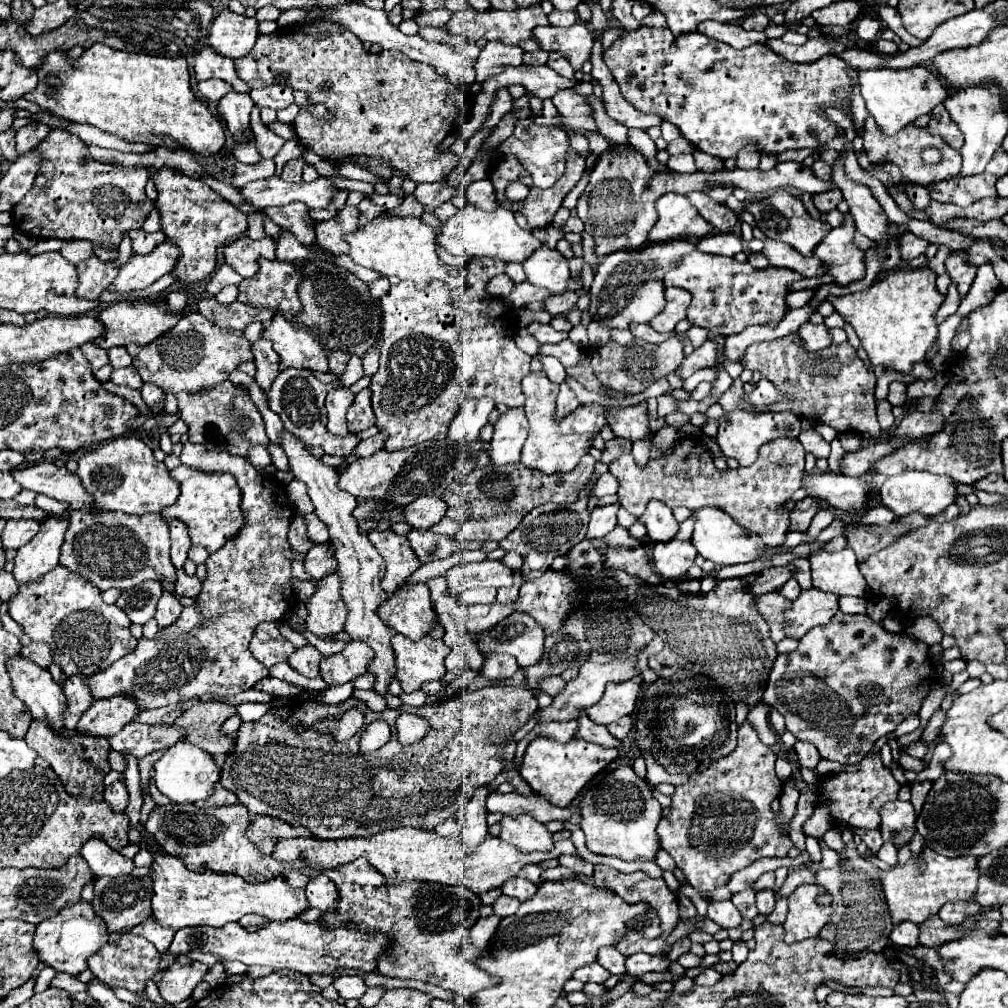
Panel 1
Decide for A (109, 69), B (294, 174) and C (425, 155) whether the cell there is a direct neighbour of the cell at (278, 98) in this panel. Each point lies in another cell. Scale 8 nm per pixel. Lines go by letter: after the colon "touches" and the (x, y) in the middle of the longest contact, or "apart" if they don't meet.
A: apart
B: apart
C: touches (263, 86)

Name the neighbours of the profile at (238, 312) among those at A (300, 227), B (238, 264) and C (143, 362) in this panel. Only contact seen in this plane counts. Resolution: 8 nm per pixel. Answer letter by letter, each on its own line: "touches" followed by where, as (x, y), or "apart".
A: apart
B: apart
C: touches (214, 323)

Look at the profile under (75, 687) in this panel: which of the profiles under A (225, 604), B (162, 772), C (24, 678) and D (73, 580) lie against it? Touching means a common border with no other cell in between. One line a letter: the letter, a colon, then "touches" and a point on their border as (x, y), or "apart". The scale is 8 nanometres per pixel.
A: touches (88, 688)
B: apart
C: touches (66, 707)
D: touches (76, 674)

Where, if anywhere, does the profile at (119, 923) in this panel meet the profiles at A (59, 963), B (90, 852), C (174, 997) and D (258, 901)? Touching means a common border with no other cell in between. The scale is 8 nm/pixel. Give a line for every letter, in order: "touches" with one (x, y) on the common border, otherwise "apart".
A: touches (100, 918)
B: touches (113, 877)
C: apart
D: touches (153, 893)

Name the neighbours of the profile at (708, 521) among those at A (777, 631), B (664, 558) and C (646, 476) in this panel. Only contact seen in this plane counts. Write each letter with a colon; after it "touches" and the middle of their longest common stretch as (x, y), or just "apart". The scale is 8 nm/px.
A: apart
B: touches (692, 535)
C: touches (734, 520)

